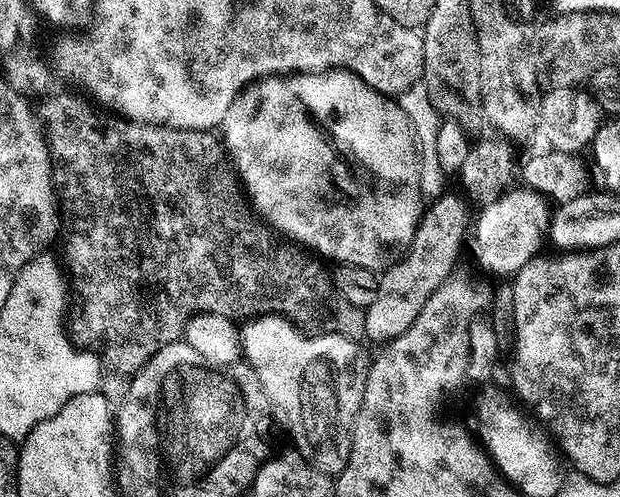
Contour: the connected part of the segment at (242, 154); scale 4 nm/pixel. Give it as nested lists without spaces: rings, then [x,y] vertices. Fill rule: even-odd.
[[[330,69],[314,73],[290,73],[282,77],[263,77],[258,80],[256,91],[244,90],[239,98],[229,105],[229,113],[221,124],[221,139],[225,150],[233,160],[233,166],[245,188],[245,194],[252,207],[276,232],[304,246],[308,251],[324,260],[351,261],[355,254],[363,255],[362,262],[374,264],[374,243],[379,243],[383,255],[394,256],[411,246],[419,219],[425,210],[425,200],[421,193],[421,165],[419,164],[419,145],[405,109],[401,109],[394,98],[375,91],[365,81],[361,81],[351,71]],[[363,231],[363,243],[355,244],[355,234]]]

